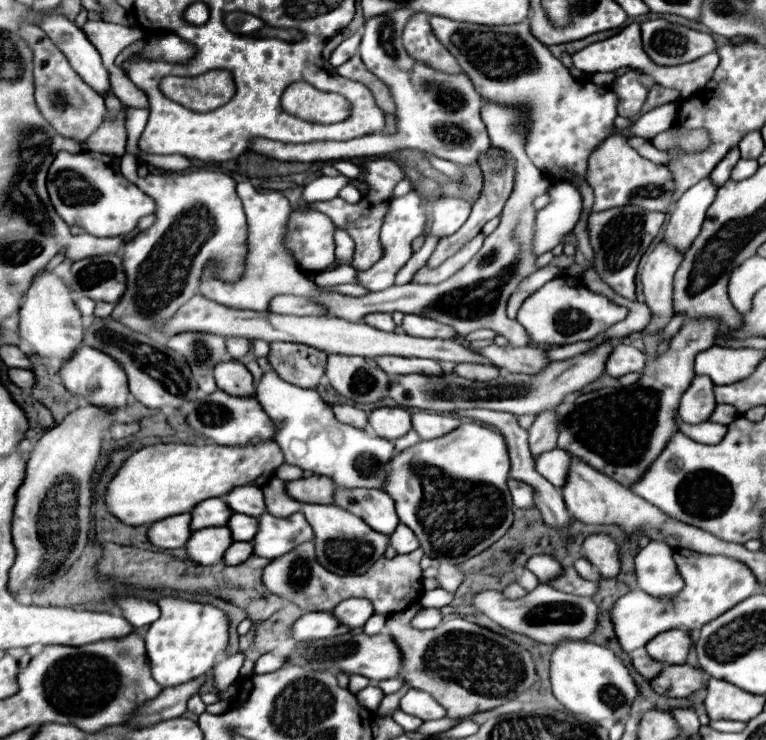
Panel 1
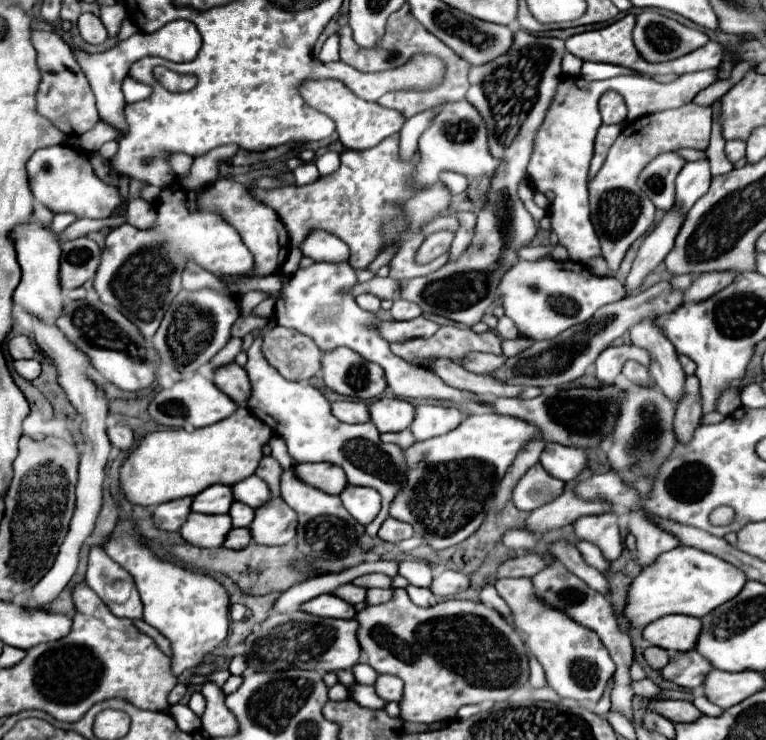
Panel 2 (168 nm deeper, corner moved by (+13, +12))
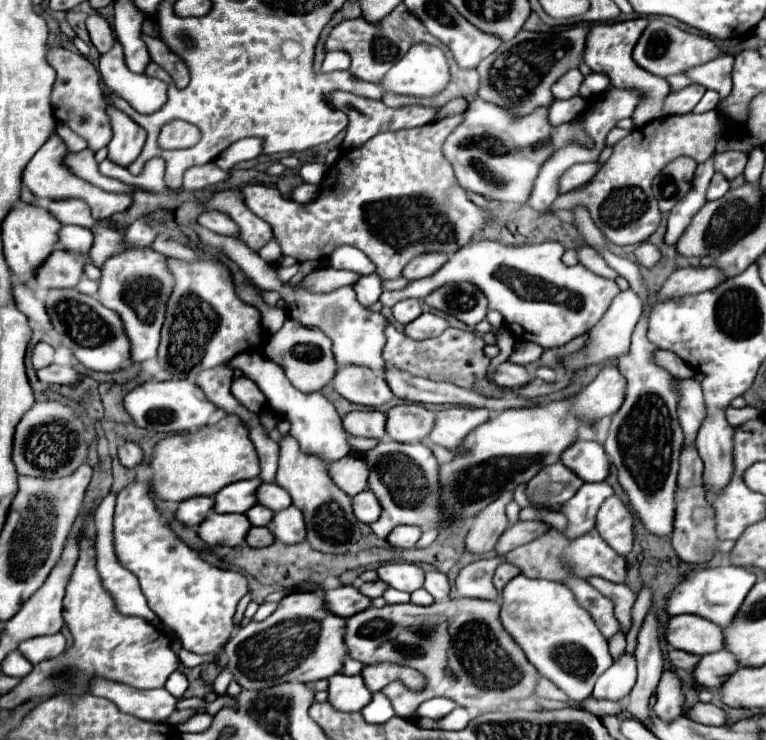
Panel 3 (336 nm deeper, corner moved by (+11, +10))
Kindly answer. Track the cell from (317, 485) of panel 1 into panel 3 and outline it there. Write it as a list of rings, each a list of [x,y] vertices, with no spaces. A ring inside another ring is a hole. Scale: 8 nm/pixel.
[[[351,452],[331,464],[331,478],[349,496],[355,496],[367,488],[369,466],[361,454]]]

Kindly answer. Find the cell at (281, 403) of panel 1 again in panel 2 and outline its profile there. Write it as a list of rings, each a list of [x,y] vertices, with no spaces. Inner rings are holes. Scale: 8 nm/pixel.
[[[261,331],[255,337],[253,346],[247,350],[249,360],[245,364],[245,370],[251,382],[247,408],[285,440],[287,450],[297,464],[331,462],[343,468],[349,484],[375,488],[383,496],[383,508],[379,516],[365,528],[365,535],[375,538],[381,522],[389,516],[389,504],[395,498],[395,492],[399,492],[399,484],[403,484],[403,472],[407,470],[403,464],[403,448],[399,448],[397,444],[383,444],[373,422],[345,424],[337,420],[331,414],[329,400],[309,382],[291,382],[279,376],[279,372],[275,372],[275,368],[271,368],[271,364],[267,364],[263,356],[261,346],[264,333]]]

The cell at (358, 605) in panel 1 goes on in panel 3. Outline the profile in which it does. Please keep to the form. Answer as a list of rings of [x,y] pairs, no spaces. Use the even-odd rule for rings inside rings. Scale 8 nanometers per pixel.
[[[375,580],[375,582],[365,582],[359,586],[361,592],[365,592],[369,598],[377,598],[383,596],[383,592],[389,588],[389,584],[385,584],[383,580]]]

